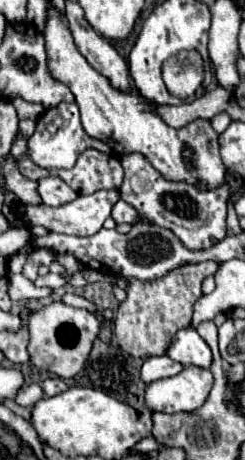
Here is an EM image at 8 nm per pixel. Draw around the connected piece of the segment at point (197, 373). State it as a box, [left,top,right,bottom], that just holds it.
[145,367,213,413]

